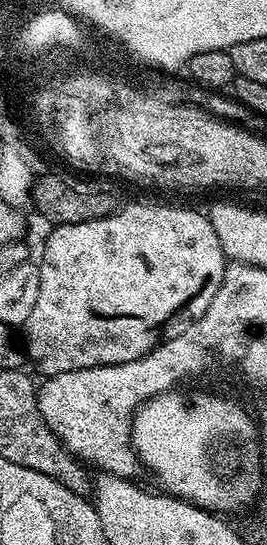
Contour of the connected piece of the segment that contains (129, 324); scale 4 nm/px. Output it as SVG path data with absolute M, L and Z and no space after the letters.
M131 203L120 206L114 215L98 219L97 221L85 221L77 225L55 225L50 228L51 236L43 247L43 264L38 264L39 288L37 289L37 301L33 304L33 313L23 323L21 338L27 348L28 360L44 376L57 373L69 373L77 369L89 369L90 367L108 367L109 365L121 365L129 361L143 359L155 350L159 339L159 326L166 319L171 319L187 302L190 301L199 313L207 310L215 303L215 295L219 292L219 286L223 284L223 274L227 271L229 262L223 253L221 241L217 241L217 233L213 233L213 225L206 214L199 211L190 211L187 207L162 207L159 203Z

